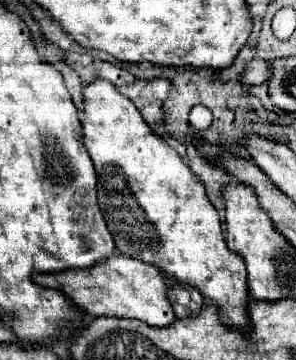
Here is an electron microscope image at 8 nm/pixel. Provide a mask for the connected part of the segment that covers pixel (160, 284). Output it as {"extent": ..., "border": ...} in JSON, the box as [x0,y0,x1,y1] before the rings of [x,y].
{"extent":[34,256,176,328],"border":[[[112,256],[106,262],[100,262],[88,270],[64,270],[58,274],[36,274],[34,278],[36,278],[34,282],[44,288],[56,288],[56,290],[64,292],[76,306],[80,306],[90,316],[136,318],[136,320],[142,320],[142,322],[156,326],[156,328],[164,328],[164,326],[172,324],[172,320],[176,320],[176,314],[174,314],[174,308],[172,308],[172,302],[168,296],[170,286],[168,286],[166,276],[162,274],[162,270],[156,266],[148,266],[140,260],[128,258],[128,256]]]}

